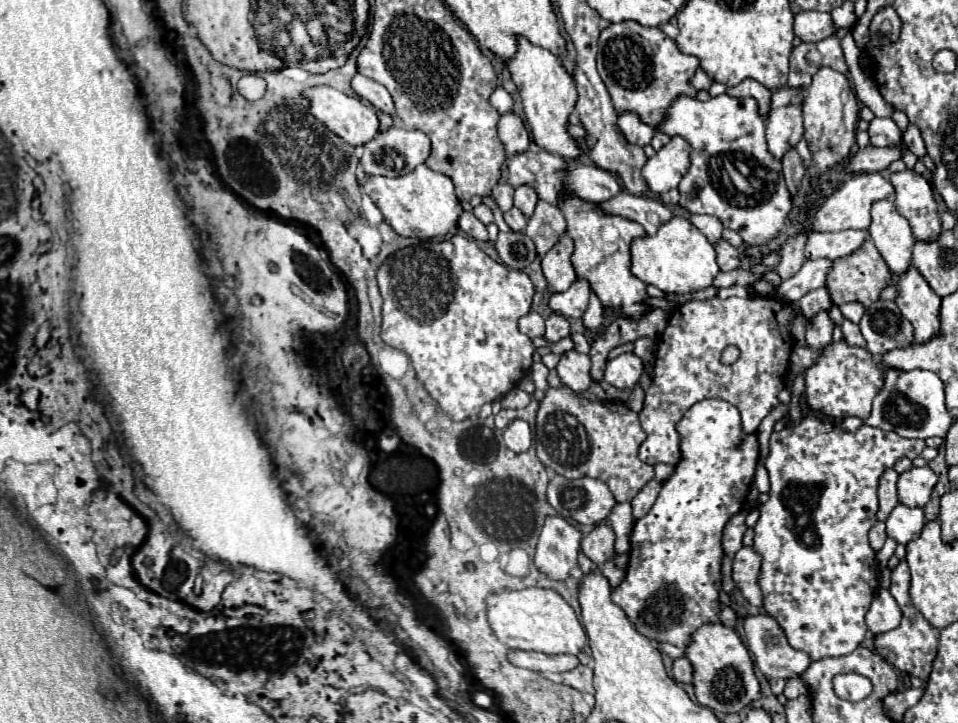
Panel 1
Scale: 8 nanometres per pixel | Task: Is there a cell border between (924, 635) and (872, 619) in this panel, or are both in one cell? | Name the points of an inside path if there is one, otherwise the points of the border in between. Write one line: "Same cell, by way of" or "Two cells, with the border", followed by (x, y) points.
Two cells, with the border (876, 635), (898, 628), (903, 619), (901, 607), (896, 603), (895, 598), (891, 596), (889, 589)

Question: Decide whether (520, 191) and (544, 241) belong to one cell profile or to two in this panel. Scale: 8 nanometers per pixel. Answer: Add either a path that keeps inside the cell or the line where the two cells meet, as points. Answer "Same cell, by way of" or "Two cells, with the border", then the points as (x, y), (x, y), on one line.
Two cells, with the border (529, 217), (533, 215), (536, 205), (538, 204), (538, 201), (540, 199)

